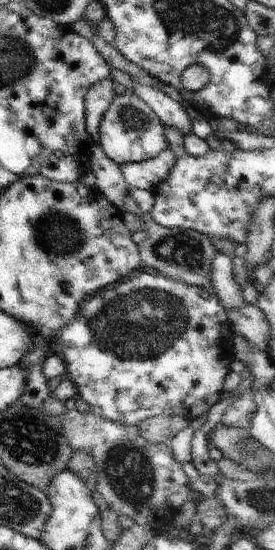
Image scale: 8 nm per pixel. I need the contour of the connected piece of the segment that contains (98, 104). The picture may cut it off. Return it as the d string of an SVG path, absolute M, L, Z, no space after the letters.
M111 78L96 82L85 96L85 123L88 134L96 143L99 142L99 126L116 96Z

